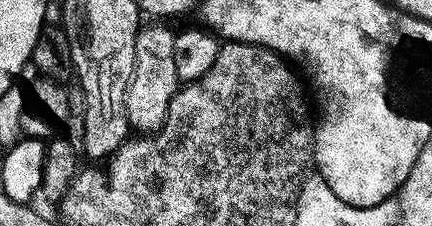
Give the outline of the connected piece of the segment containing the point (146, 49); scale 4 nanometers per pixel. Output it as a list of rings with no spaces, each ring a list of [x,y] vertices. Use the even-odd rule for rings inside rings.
[[[144,28],[135,47],[135,74],[127,92],[127,114],[131,128],[139,135],[154,135],[167,121],[171,100],[179,94],[181,82],[173,60],[176,34],[167,29]]]

